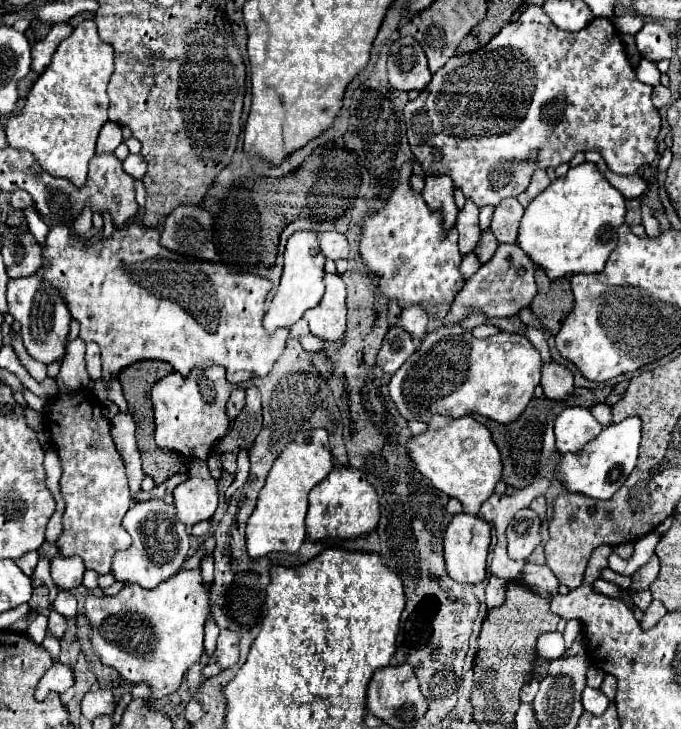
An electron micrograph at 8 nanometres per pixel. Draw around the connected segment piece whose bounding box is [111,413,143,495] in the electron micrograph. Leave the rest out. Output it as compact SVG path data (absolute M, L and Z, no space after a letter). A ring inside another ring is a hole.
M119 413L111 419L111 437L113 437L113 443L125 463L131 495L135 495L141 489L143 469L141 469L139 449L135 443L135 423L129 413Z

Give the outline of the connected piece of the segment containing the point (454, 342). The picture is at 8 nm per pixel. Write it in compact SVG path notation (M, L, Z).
M459 325L453 327L437 327L435 331L427 333L421 341L419 349L403 363L403 367L391 377L389 395L395 401L399 413L409 419L419 419L429 423L435 413L463 417L477 411L483 417L489 417L497 423L511 423L515 421L533 399L533 389L539 385L541 379L541 357L539 351L529 343L525 335L501 331L487 339L477 339L469 331Z

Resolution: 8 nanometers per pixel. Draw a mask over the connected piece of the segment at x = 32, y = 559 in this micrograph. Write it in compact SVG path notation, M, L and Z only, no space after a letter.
M33 551L33 553L23 555L23 557L21 557L19 561L15 561L15 563L19 565L19 569L21 569L27 577L31 577L31 575L33 575L33 571L35 571L37 561L39 561L39 555L37 555L37 551Z

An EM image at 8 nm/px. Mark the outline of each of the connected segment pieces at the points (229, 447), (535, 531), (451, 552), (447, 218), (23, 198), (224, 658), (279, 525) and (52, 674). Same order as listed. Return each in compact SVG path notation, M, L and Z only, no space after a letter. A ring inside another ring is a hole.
M257 387L247 389L245 409L235 417L229 435L221 443L221 453L231 453L233 449L249 449L261 431L261 393Z
M521 509L507 527L507 555L511 559L527 559L541 543L541 519L535 511Z
M459 513L445 529L445 567L457 583L481 583L485 579L485 559L491 543L491 525L479 521L479 517Z
M439 175L439 177L427 177L425 179L425 189L423 189L423 199L425 203L441 213L443 217L443 229L449 233L451 225L455 225L455 217L459 213L455 201L453 201L453 185L451 185L451 177L447 175Z
M15 189L15 191L11 193L11 205L13 205L15 209L23 209L23 207L31 205L31 199L27 197L27 192L21 191L21 189Z
M221 631L217 639L215 649L215 663L219 663L223 669L233 667L239 661L239 635L233 631Z
M309 429L305 437L291 441L281 455L275 459L267 483L259 493L257 507L247 521L247 553L257 559L267 553L297 553L305 541L305 515L307 515L307 495L315 483L323 481L333 469L333 455L327 441L325 429Z
M53 663L45 677L39 681L37 689L35 689L35 699L37 701L43 701L49 693L63 693L65 689L69 689L73 685L73 673L67 665L63 663Z

